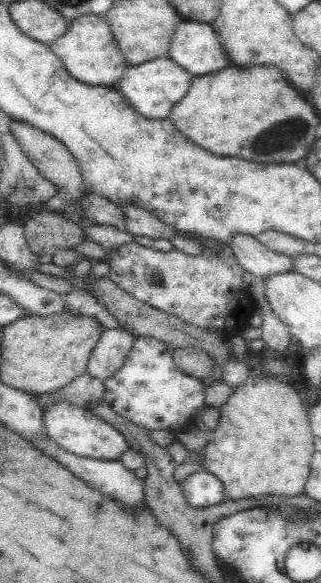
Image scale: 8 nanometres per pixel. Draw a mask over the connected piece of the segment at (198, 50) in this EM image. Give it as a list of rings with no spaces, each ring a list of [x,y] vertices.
[[[201,21],[179,22],[168,57],[193,76],[204,76],[232,65],[212,24]]]

